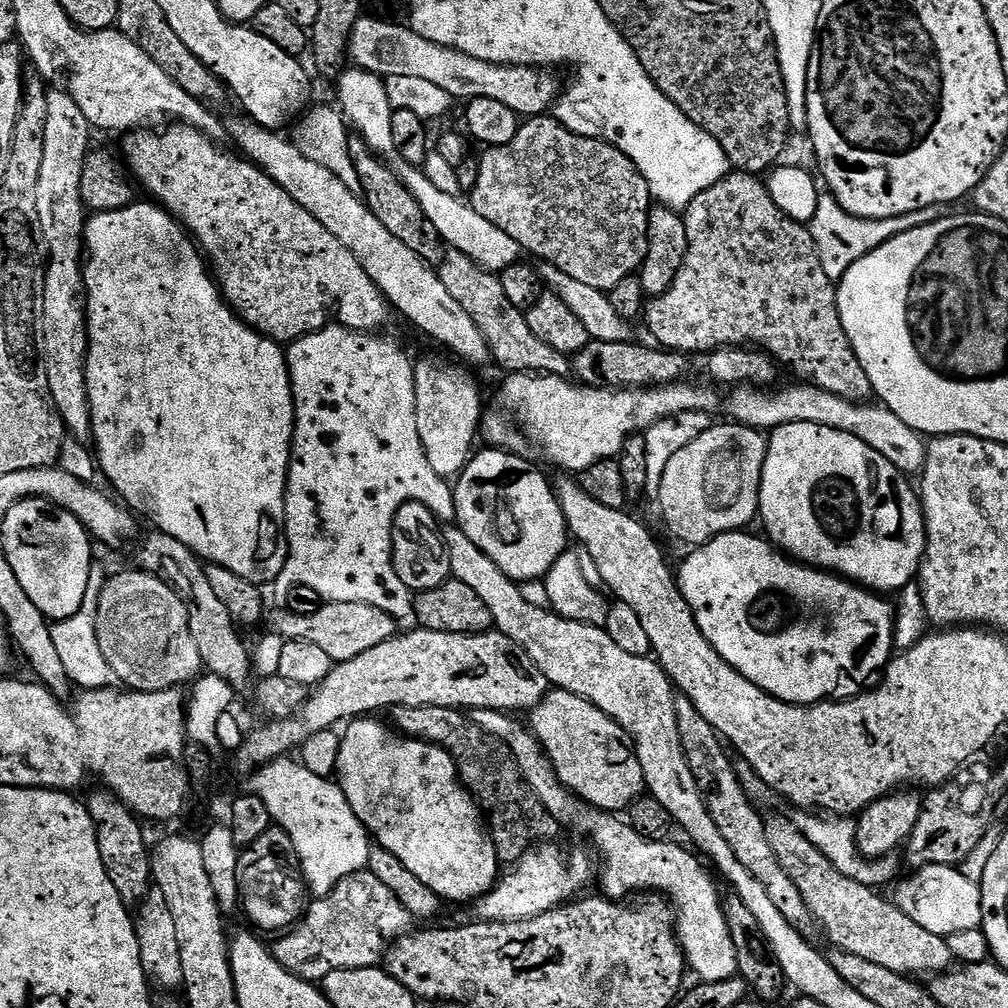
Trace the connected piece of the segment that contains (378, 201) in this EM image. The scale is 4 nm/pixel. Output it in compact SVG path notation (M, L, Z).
M350 139L350 154L354 158L354 170L358 170L360 192L374 218L378 218L378 222L382 222L382 226L386 226L386 230L390 230L394 238L399 238L405 246L410 246L414 254L421 256L428 264L439 265L444 259L446 245L440 239L438 230L434 230L434 222L424 217L422 206L418 206L414 194L410 194L408 187L398 179L381 157L368 149L364 140Z

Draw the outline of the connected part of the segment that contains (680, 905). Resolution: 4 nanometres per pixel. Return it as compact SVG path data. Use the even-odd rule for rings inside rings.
M478 709L471 713L470 718L478 726L482 726L486 734L494 734L494 738L501 740L511 750L512 757L518 762L518 770L522 770L534 794L538 794L546 810L550 810L558 823L565 829L573 828L592 839L593 846L604 859L604 869L601 872L599 869L598 872L598 884L600 880L604 887L603 895L607 899L624 902L631 892L663 894L674 905L676 934L680 938L681 948L684 949L687 967L691 971L693 968L705 984L720 984L723 980L733 979L739 973L738 954L734 948L730 926L726 922L724 900L712 881L713 873L695 851L687 847L684 849L682 845L672 844L673 842L654 842L642 838L642 834L638 834L619 815L602 812L572 793L556 777L550 758L539 738L532 733L531 727L527 723L519 724L515 715L507 711Z

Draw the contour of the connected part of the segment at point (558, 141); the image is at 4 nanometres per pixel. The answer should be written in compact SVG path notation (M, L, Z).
M545 114L533 116L527 122L521 123L518 134L514 134L514 138L510 142L497 148L489 147L485 152L488 153L484 157L479 157L478 182L472 187L470 193L472 208L478 210L478 214L482 214L482 218L486 218L486 222L494 222L494 226L498 226L498 230L504 230L506 234L510 234L510 238L514 238L514 242L518 242L527 255L529 252L530 255L537 256L540 262L553 264L555 268L570 274L570 278L574 278L578 282L586 282L586 286L594 286L594 290L605 294L611 292L614 286L618 286L618 282L622 282L622 278L639 273L648 249L648 211L653 208L654 201L646 178L642 178L638 166L634 166L634 162L630 158L626 158L626 154L622 154L620 148L615 148L605 140L595 140L574 134L570 128L562 126L555 115Z

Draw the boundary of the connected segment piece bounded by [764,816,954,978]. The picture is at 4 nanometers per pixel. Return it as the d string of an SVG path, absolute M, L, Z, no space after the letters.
M776 816L773 820L765 819L764 825L770 846L774 846L774 854L778 854L778 862L782 862L786 874L794 880L794 886L802 890L802 898L806 898L813 921L824 927L833 949L858 954L858 958L866 958L866 962L886 966L886 970L894 970L900 976L909 978L931 977L953 967L954 961L945 937L922 930L922 926L918 926L912 918L906 918L906 914L902 914L891 899L883 900L877 889L846 878L846 874L838 871L834 862L830 862L818 846L801 834L791 819Z

